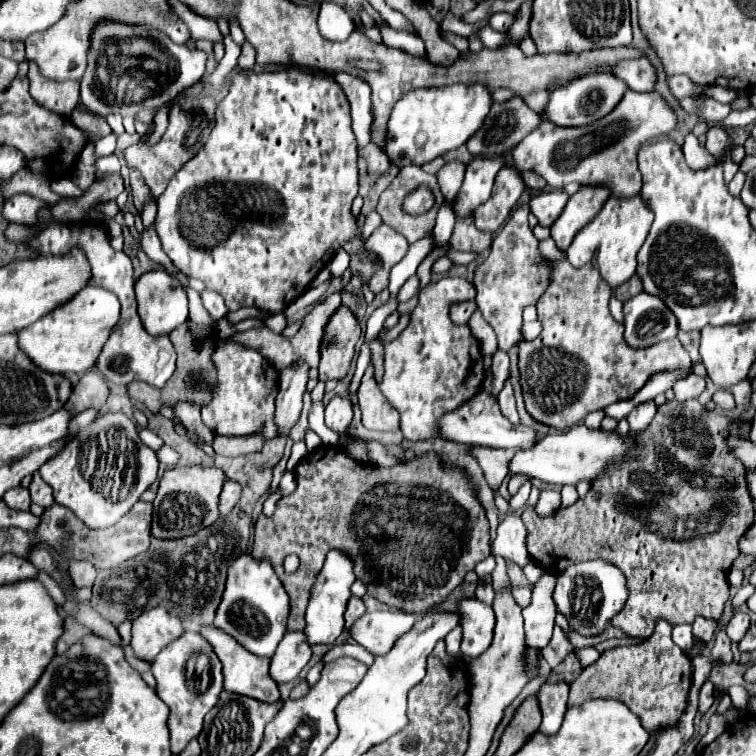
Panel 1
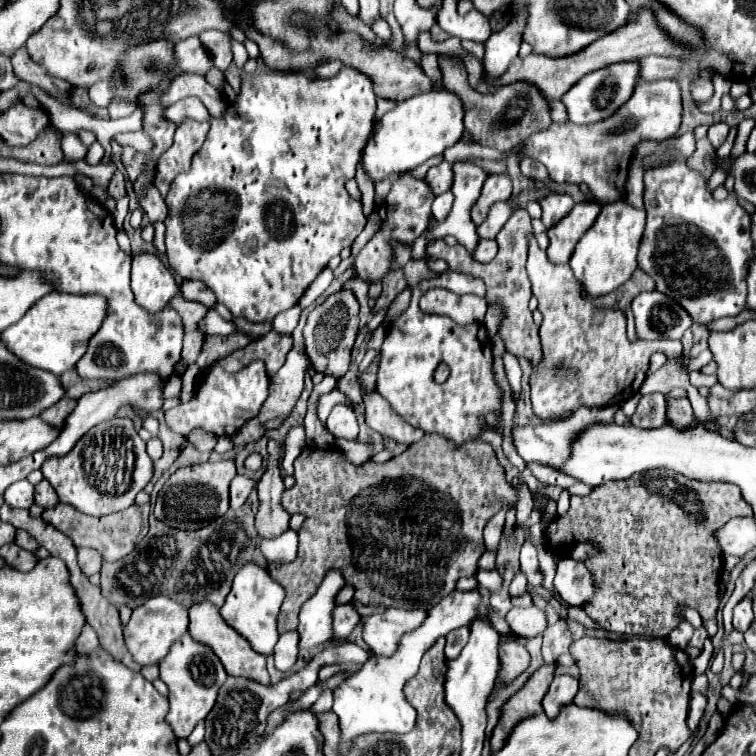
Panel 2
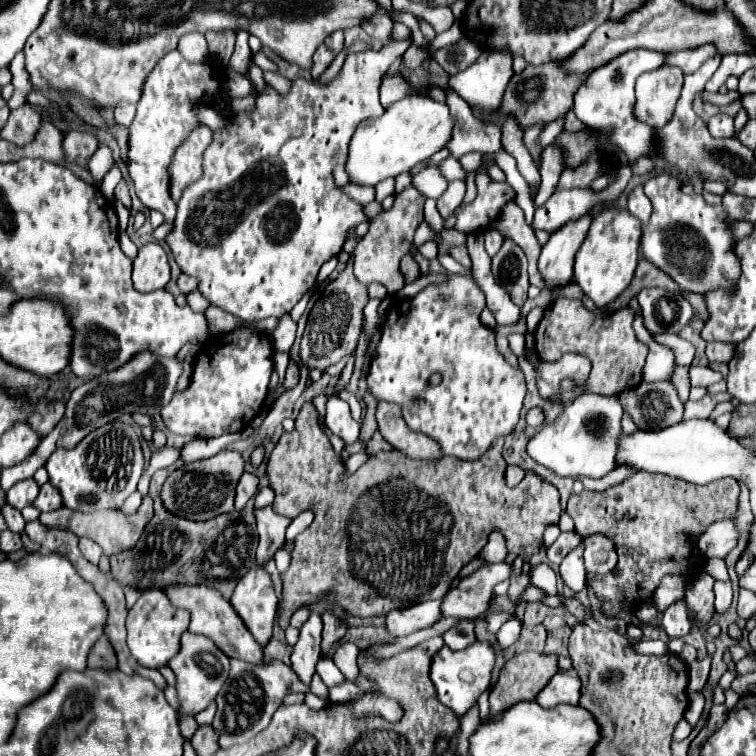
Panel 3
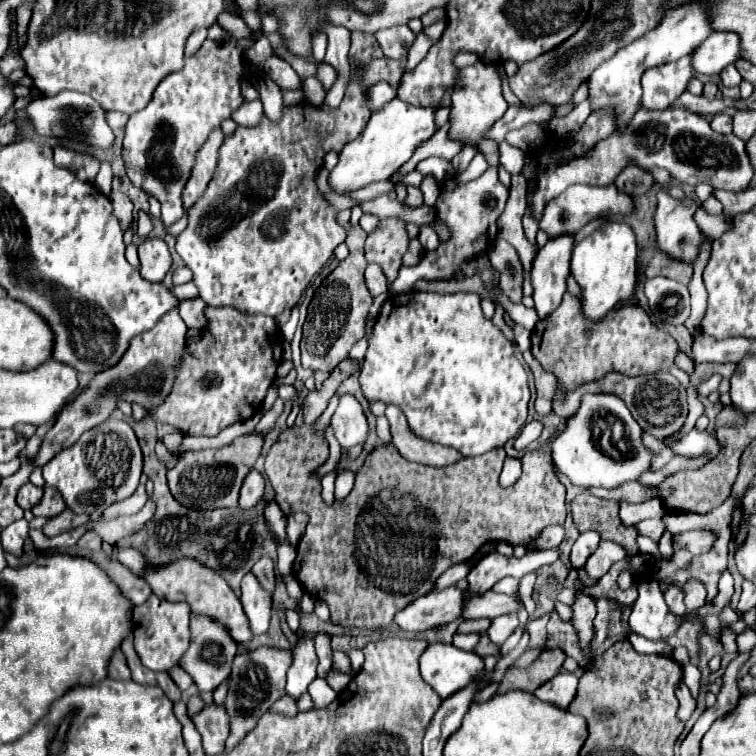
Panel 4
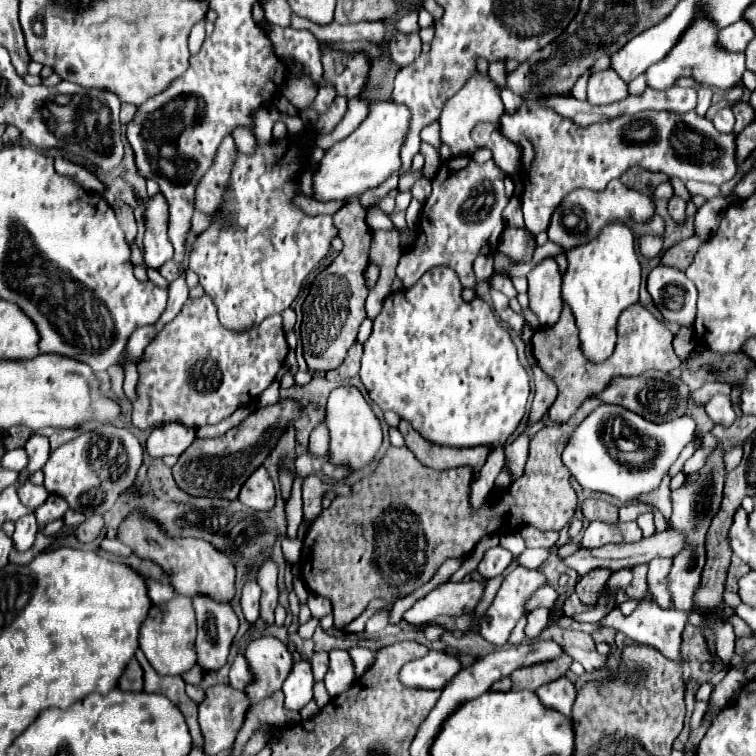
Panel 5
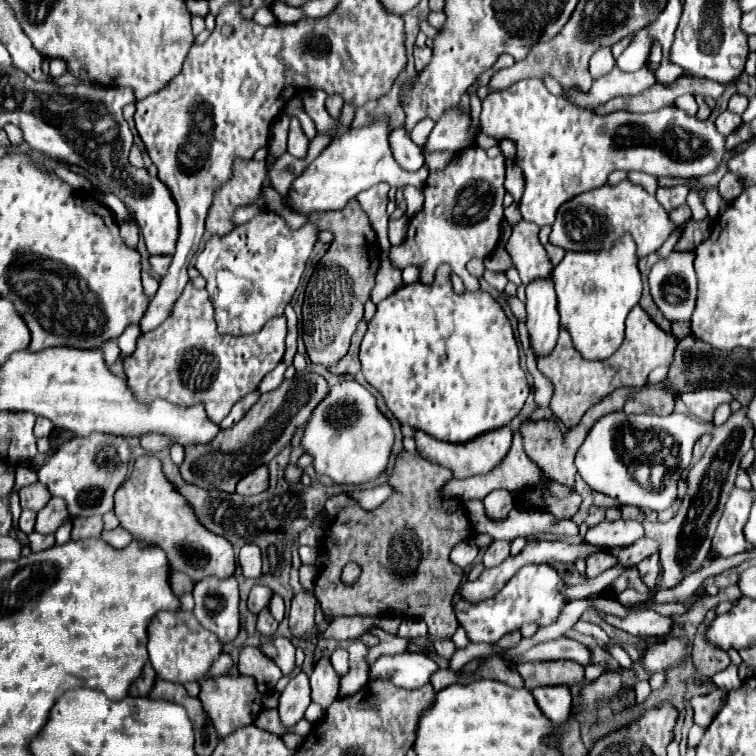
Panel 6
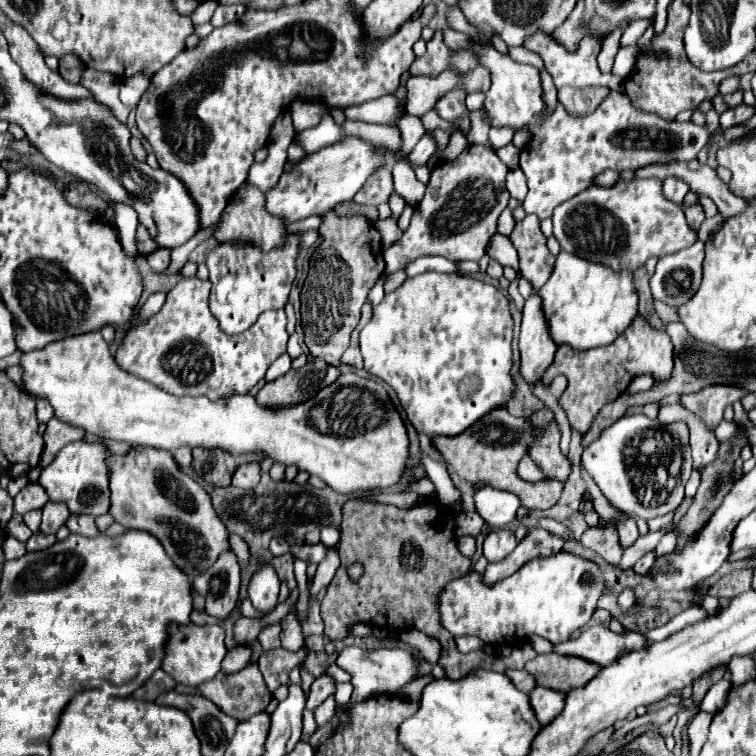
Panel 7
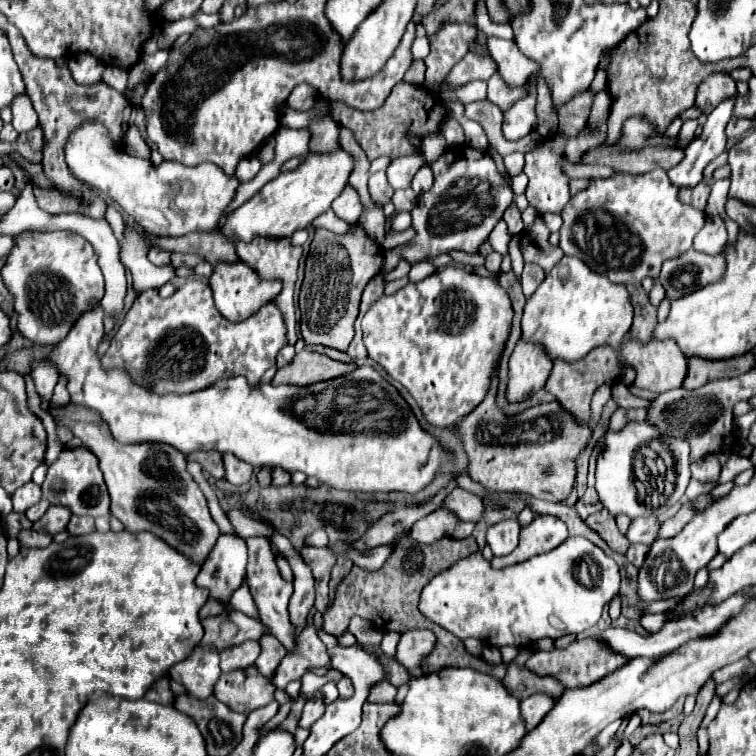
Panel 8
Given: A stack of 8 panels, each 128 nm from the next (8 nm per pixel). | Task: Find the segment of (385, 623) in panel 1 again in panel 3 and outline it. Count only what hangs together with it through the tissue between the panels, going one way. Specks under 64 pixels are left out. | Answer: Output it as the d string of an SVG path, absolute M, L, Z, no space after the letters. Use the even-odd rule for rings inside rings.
M444 598L440 600L430 600L430 602L420 602L402 610L390 610L386 616L386 628L390 630L392 636L408 636L412 632L418 632L422 628L428 628L432 624L436 624L440 620L440 604L444 602Z

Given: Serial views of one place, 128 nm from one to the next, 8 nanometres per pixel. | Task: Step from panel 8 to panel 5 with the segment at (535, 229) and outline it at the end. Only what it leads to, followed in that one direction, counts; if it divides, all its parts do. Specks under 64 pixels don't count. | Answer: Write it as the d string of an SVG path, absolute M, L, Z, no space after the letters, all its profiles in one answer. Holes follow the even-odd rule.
M506 228L500 236L498 250L508 254L516 262L530 262L536 250L534 234L530 234L526 228Z

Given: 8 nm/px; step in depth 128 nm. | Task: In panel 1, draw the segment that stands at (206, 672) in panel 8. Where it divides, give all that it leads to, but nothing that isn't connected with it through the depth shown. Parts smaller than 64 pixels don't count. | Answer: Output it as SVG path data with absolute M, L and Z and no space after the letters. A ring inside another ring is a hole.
M162 606L152 608L132 622L130 648L134 650L134 656L138 656L140 660L152 662L156 654L170 642L180 638L182 632L184 626L180 618L168 614Z

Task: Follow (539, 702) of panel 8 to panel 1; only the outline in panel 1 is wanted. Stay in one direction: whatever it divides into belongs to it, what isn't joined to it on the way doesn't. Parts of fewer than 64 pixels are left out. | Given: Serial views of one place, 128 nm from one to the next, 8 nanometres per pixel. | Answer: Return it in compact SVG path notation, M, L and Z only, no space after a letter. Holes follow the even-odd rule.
M560 680L560 682L546 682L540 688L538 700L540 700L540 710L542 710L542 724L540 724L540 732L544 734L556 734L564 712L566 712L566 702L568 702L568 692L570 692L570 684Z

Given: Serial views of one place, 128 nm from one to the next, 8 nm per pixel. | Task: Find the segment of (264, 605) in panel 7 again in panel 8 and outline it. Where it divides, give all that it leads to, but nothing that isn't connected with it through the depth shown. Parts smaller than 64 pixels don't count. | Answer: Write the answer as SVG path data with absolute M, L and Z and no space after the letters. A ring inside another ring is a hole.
M264 536L246 538L246 544L248 544L246 580L250 586L250 594L258 606L260 620L268 628L268 632L272 632L272 636L276 636L280 640L280 644L284 644L284 648L288 652L292 652L292 650L296 650L296 636L298 636L298 630L294 628L294 624L290 622L290 616L288 616L288 600L292 596L292 582L288 582L280 576L280 570L274 560L274 550L272 550L272 544L268 538L264 538Z

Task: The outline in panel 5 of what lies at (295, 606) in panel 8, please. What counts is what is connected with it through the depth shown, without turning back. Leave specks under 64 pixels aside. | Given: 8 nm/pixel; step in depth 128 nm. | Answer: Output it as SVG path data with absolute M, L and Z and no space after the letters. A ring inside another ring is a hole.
M274 636L256 638L248 644L244 656L256 676L256 682L246 688L250 704L282 688L288 668L292 668L292 654L284 642Z

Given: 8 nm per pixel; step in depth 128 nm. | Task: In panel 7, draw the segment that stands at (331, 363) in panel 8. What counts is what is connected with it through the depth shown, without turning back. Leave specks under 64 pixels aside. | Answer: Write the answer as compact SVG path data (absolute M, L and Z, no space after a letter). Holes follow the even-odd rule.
M308 362L300 370L288 370L284 376L268 382L258 394L260 404L298 404L312 398L320 388L332 384L340 376L340 370L326 362Z

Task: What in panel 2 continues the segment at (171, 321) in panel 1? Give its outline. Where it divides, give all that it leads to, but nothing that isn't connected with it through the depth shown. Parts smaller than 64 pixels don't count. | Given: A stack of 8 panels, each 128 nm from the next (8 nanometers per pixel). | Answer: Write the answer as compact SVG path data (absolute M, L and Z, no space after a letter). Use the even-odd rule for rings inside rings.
M140 252L132 258L132 292L142 308L158 312L178 292L178 286L158 254Z

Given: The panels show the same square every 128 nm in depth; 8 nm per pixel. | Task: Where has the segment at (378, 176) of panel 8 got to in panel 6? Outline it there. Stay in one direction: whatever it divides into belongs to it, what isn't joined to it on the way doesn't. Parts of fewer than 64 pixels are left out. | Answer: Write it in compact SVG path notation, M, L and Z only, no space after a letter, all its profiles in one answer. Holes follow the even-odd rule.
M376 184L376 186L360 192L360 196L356 196L356 200L362 206L362 210L368 214L374 232L378 234L378 242L380 242L382 250L390 248L390 240L388 240L388 214L386 214L388 190L390 190L388 184Z

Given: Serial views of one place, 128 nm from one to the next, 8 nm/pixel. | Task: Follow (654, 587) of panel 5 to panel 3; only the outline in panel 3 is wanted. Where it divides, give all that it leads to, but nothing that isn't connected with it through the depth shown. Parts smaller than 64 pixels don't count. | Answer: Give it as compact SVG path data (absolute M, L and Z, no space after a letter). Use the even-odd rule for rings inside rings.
M676 600L664 610L662 626L664 626L664 630L666 630L666 634L670 638L682 638L682 636L686 636L690 632L692 626L690 626L690 620L688 620L684 600Z

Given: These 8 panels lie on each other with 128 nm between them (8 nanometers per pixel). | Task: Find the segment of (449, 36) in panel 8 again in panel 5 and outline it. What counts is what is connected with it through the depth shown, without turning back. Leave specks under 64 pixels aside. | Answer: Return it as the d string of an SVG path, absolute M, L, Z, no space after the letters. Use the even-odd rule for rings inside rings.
M396 34L396 38L390 44L392 60L398 66L412 64L422 54L422 42L418 34Z

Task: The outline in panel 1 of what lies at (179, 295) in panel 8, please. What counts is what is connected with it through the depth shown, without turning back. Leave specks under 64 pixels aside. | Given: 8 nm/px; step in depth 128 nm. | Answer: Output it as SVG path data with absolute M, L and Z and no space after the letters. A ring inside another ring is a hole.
M227 342L212 355L218 372L218 384L214 388L210 404L202 408L204 424L220 436L248 436L262 432L266 438L276 438L274 424L274 400L278 394L278 372L261 354L235 342Z

